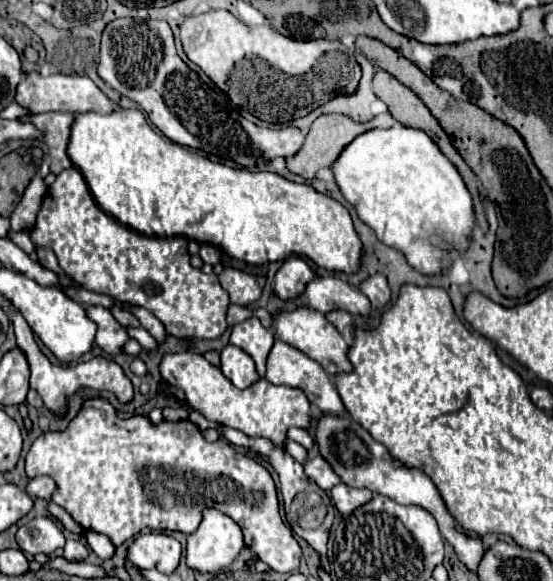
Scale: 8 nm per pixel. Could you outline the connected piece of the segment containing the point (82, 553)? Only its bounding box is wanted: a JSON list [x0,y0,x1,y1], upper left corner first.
[63,541,89,561]

